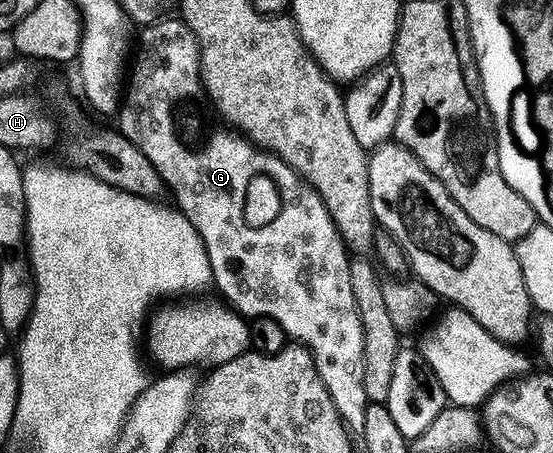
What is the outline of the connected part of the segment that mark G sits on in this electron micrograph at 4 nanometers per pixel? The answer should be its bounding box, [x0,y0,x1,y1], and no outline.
[118,16,368,436]

